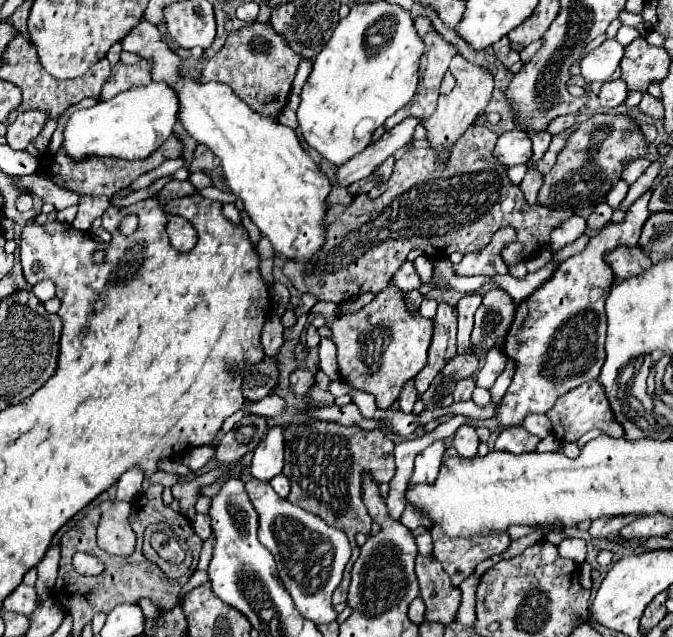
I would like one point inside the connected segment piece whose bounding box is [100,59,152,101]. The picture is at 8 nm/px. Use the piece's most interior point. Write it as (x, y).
(124, 77)

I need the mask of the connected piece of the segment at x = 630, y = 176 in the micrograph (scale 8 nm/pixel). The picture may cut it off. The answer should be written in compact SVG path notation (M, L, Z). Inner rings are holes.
M642 157L642 159L632 159L630 163L624 165L624 171L622 171L622 179L632 185L646 169L650 167L650 159L648 157Z

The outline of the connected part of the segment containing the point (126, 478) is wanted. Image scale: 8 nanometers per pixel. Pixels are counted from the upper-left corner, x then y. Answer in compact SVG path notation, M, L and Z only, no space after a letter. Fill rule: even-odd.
M140 467L128 469L118 481L116 497L120 501L136 501L142 493L142 481L144 481L144 471Z

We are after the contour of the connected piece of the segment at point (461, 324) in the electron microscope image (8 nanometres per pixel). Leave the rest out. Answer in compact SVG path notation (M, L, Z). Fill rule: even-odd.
M468 293L458 301L458 353L472 353L470 333L474 323L474 313L482 303L480 293Z

